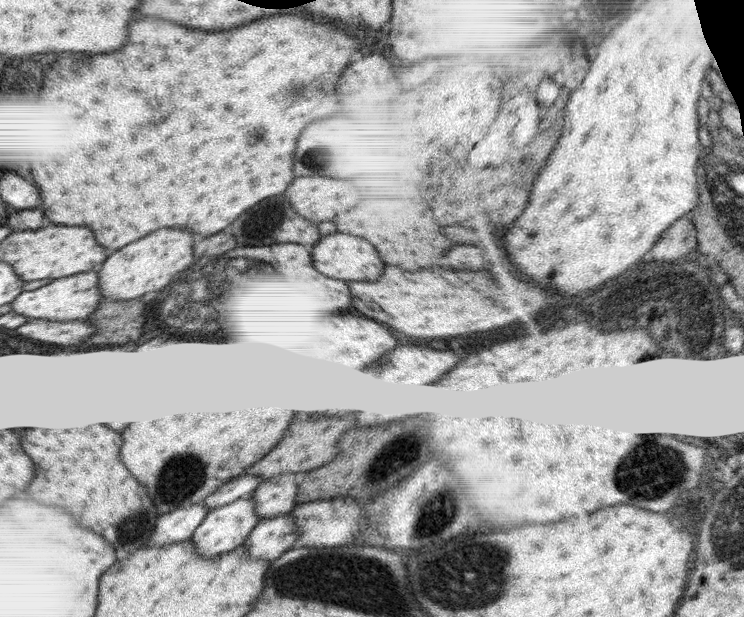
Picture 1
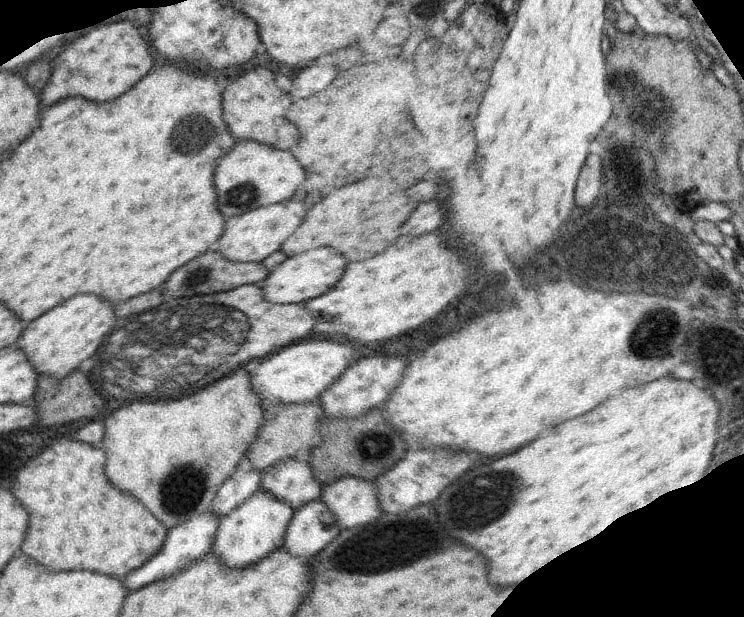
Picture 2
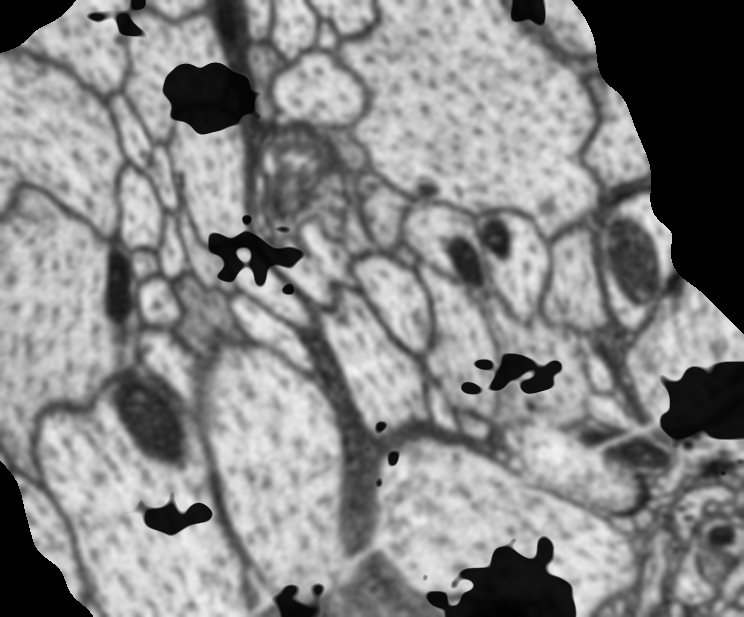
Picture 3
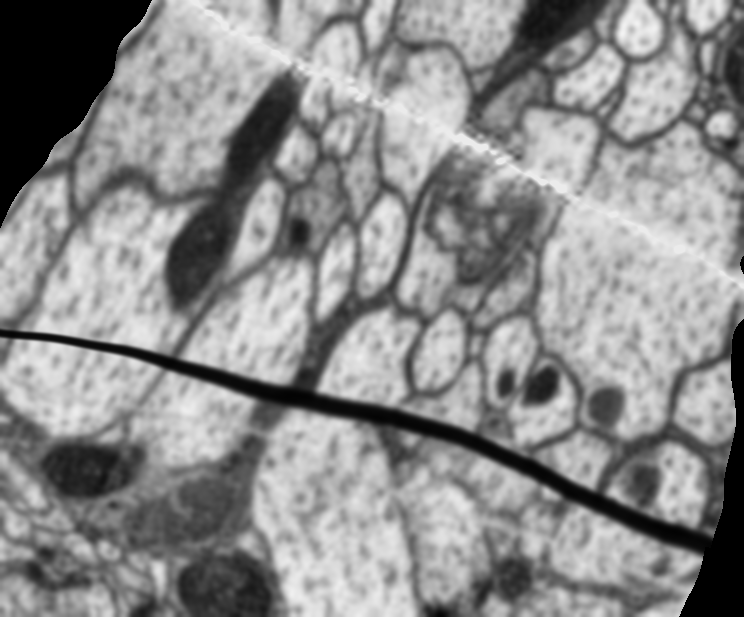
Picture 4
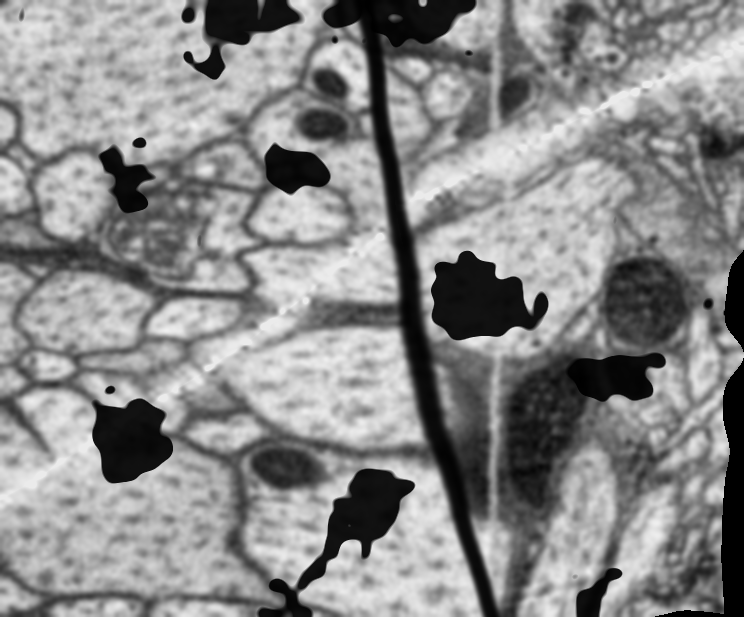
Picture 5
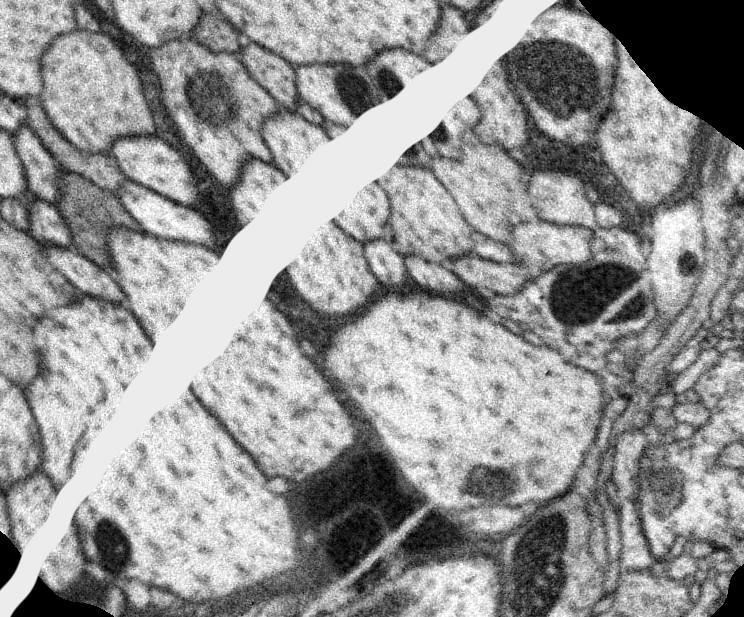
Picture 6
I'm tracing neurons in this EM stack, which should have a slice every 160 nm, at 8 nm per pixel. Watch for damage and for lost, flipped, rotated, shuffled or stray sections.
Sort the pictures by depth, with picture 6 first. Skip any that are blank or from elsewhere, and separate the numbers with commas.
6, 5, 3, 4, 2, 1

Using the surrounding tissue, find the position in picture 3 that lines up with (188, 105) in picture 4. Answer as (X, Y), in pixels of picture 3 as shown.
(45, 371)

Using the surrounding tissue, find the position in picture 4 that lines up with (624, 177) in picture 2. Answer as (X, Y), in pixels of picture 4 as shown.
(222, 595)

